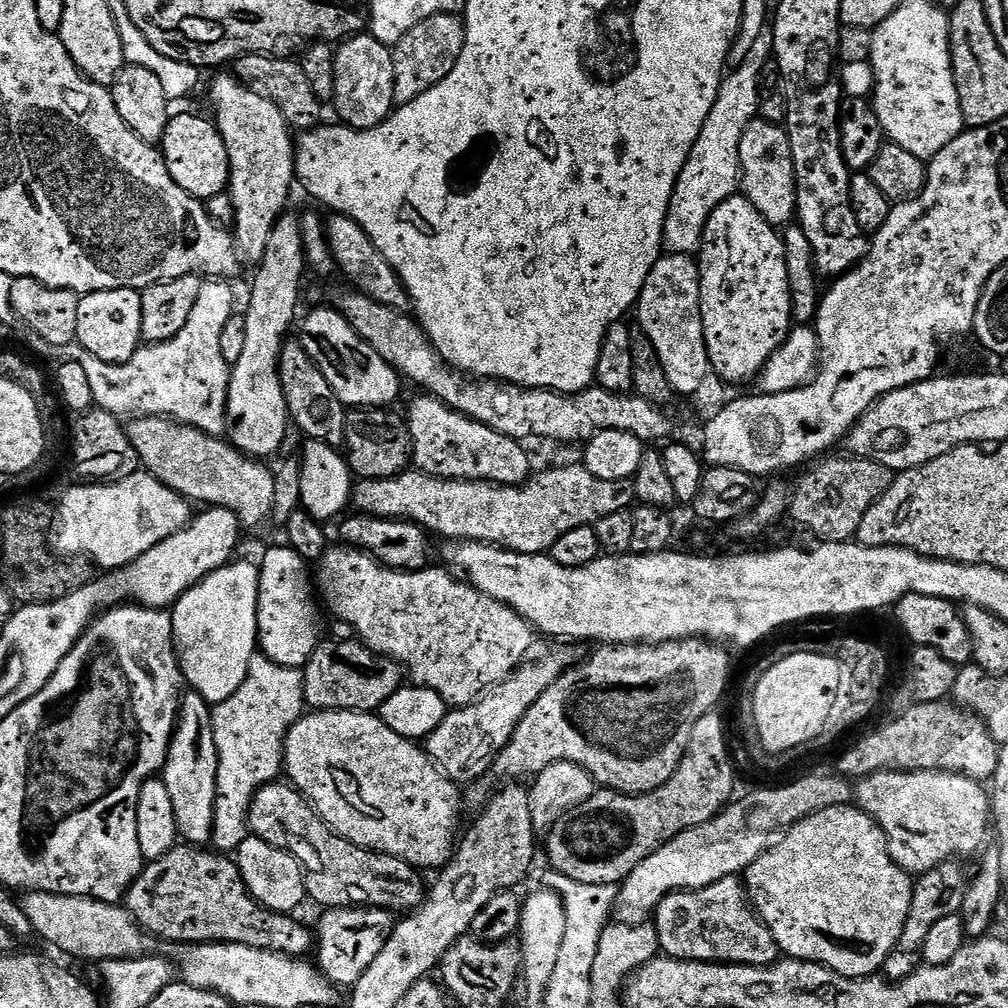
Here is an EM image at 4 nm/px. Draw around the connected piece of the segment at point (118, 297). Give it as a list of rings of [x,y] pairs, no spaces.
[[[135,288],[90,292],[80,296],[76,340],[104,363],[124,364],[142,347],[142,295]]]

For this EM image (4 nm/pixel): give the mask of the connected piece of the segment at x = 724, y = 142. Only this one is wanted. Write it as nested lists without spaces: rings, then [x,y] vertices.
[[[771,31],[764,33],[753,42],[744,56],[744,61],[736,69],[729,71],[720,82],[718,98],[702,126],[702,134],[698,134],[698,142],[690,150],[690,158],[686,158],[686,166],[676,183],[676,189],[672,195],[672,201],[668,207],[668,217],[664,223],[664,248],[672,254],[696,254],[699,253],[704,243],[704,231],[708,225],[710,214],[722,206],[731,196],[737,195],[742,184],[740,175],[740,143],[746,126],[752,120],[757,119],[760,108],[760,75],[764,72],[768,60],[770,64],[770,49],[772,47]]]

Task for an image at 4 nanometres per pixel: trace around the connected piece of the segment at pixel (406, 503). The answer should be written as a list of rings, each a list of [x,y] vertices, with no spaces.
[[[576,464],[569,468],[552,468],[541,476],[533,475],[528,483],[519,486],[489,484],[487,480],[444,480],[440,476],[427,476],[424,472],[409,470],[385,480],[360,480],[352,489],[350,504],[357,513],[376,516],[379,520],[406,520],[418,524],[437,537],[445,536],[448,542],[491,544],[493,548],[509,548],[518,554],[538,556],[551,553],[554,542],[558,542],[562,534],[595,526],[610,514],[631,509],[636,500],[632,480],[594,478],[587,468]]]

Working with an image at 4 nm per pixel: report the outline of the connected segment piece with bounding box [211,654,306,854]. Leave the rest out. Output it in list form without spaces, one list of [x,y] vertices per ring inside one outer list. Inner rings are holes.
[[[263,654],[253,656],[248,677],[234,690],[226,702],[212,708],[212,729],[214,742],[218,746],[218,782],[216,783],[216,809],[211,843],[220,854],[239,853],[242,842],[250,835],[248,811],[259,788],[273,783],[284,768],[284,739],[289,730],[305,715],[304,673],[299,668],[287,668],[274,663]]]

